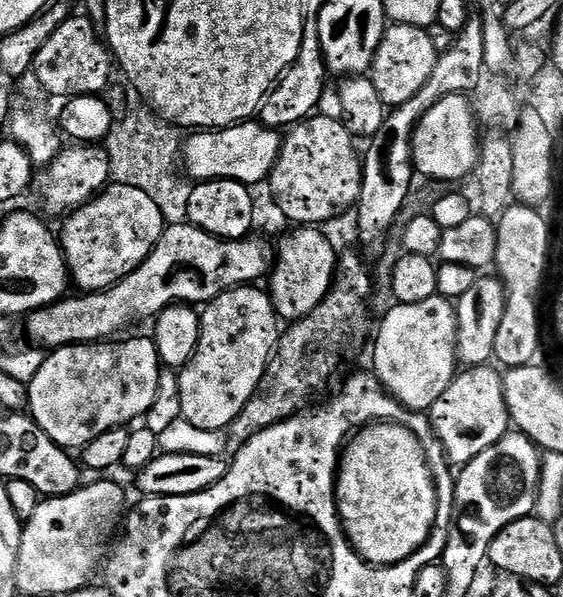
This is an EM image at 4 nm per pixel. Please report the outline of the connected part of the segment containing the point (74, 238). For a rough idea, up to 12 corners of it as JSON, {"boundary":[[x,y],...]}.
{"boundary":[[117,183],[60,232],[71,281],[103,292],[166,229],[149,194]]}

